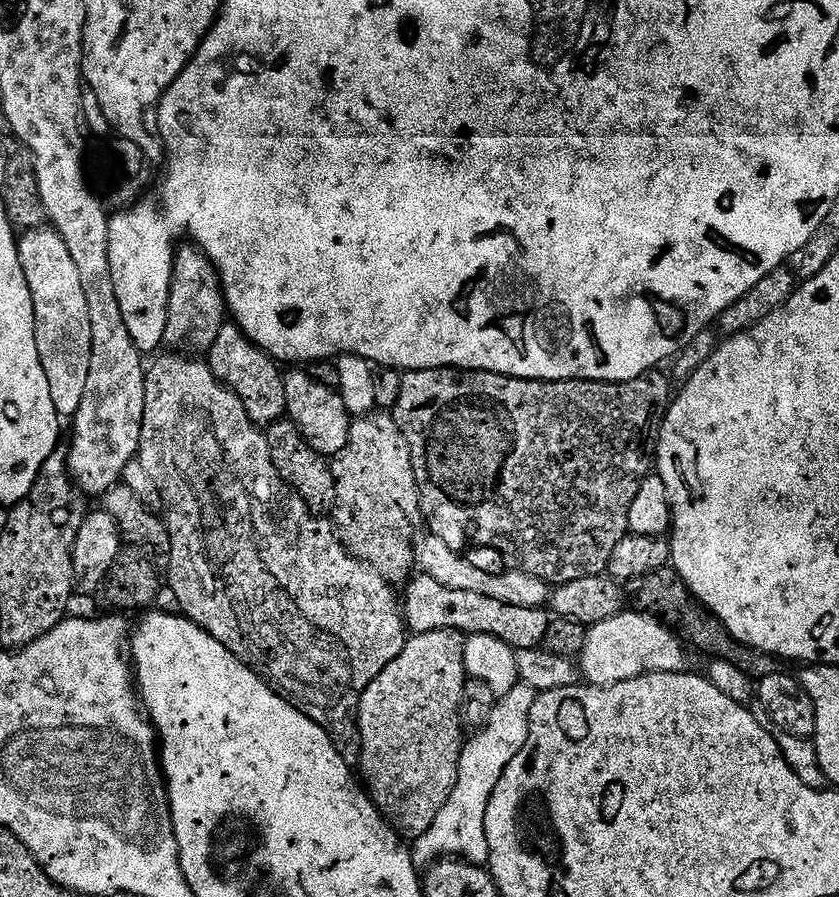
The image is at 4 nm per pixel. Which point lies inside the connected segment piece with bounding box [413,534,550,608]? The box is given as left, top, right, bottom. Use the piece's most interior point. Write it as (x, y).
(449, 567)

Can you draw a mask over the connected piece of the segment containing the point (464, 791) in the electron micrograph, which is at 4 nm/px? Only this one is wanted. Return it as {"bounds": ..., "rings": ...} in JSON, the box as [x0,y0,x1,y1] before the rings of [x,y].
{"bounds":[411,682,538,866],"rings":[[[517,682],[510,694],[499,697],[494,707],[487,713],[488,725],[469,739],[460,751],[458,778],[446,806],[438,810],[434,826],[426,830],[411,845],[412,861],[418,866],[431,866],[445,858],[459,858],[470,864],[481,866],[488,863],[488,843],[486,842],[486,806],[498,784],[498,778],[510,762],[526,746],[528,719],[538,693],[530,686]]]}

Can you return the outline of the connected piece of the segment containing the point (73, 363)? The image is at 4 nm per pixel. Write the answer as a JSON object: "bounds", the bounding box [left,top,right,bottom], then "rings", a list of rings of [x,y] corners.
{"bounds":[18,226,92,418],"rings":[[[48,226],[33,228],[25,231],[19,237],[18,243],[22,274],[26,274],[26,282],[30,286],[30,298],[34,298],[34,338],[38,346],[38,358],[42,362],[42,370],[46,370],[50,399],[54,402],[54,410],[58,410],[62,418],[71,418],[76,415],[78,406],[82,406],[82,394],[86,394],[86,377],[90,375],[92,343],[86,294],[82,291],[82,282],[74,266],[74,258],[70,258],[70,250],[66,250],[66,242],[55,230]]]}

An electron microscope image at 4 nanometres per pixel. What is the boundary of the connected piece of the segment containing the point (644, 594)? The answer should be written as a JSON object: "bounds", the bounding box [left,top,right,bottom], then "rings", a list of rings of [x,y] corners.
{"bounds":[626,566,782,678],"rings":[[[671,566],[627,581],[626,596],[627,599],[628,596],[632,599],[631,607],[635,611],[659,618],[665,625],[674,629],[685,645],[693,644],[698,651],[705,652],[708,658],[725,660],[730,666],[738,666],[742,674],[752,678],[775,676],[781,671],[782,664],[777,657],[769,656],[766,652],[757,652],[750,646],[735,640],[724,629],[724,623],[693,596],[692,591],[684,585],[684,579]]]}

